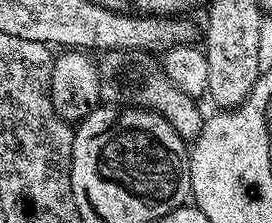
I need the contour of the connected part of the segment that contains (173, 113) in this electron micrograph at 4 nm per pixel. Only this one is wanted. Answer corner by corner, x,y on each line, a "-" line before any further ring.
106,52
100,57
100,83
113,95
112,103
129,105
158,112
187,142
196,141
201,133
203,115
197,109
198,101
173,84
165,73
162,61
152,52

